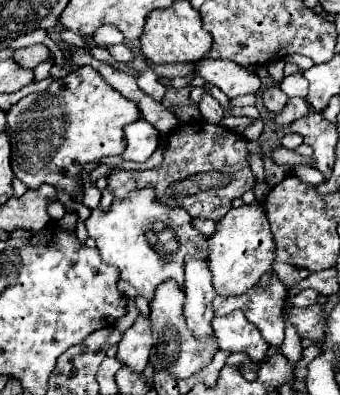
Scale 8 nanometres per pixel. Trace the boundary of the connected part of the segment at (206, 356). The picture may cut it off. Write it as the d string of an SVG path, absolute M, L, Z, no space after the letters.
M169 279L167 283L159 285L155 291L155 297L151 301L151 329L153 329L153 349L151 349L151 365L161 371L167 369L175 379L187 379L193 373L197 373L201 367L211 363L213 355L219 351L217 343L201 343L195 339L195 335L187 329L185 315L183 315L183 289Z

